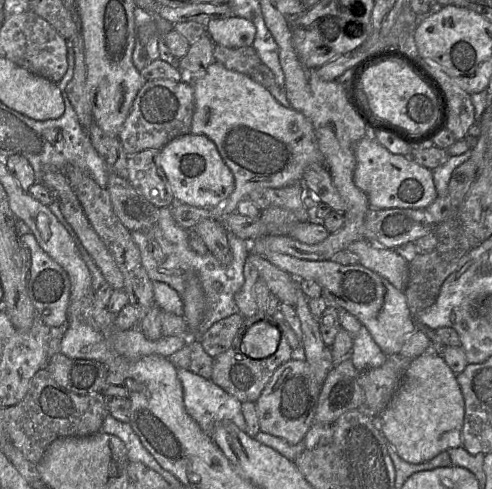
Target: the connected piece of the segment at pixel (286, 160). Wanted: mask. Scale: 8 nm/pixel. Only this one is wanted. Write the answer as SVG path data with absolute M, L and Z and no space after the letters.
M212 62L205 74L192 83L194 95L194 114L190 134L204 135L216 145L217 150L234 177L232 193L213 207L196 207L174 201L170 207L175 222L184 229L193 227L204 219L220 221L234 213L237 204L248 194L259 188L281 188L296 182L302 182L305 170L314 163L325 166L312 123L292 107L284 107L270 94L268 89L252 80L249 75L228 70L223 65Z

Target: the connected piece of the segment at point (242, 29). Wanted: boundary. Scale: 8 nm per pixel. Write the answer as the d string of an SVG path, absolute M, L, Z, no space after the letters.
M237 16L211 19L204 26L215 45L228 48L251 46L256 33L251 21Z

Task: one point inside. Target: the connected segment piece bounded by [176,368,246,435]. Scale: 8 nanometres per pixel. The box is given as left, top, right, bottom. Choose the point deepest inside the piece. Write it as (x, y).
(208, 404)

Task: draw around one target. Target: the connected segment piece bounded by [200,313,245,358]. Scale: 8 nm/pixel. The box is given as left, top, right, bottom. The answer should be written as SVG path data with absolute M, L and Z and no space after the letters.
M235 313L212 324L200 337L204 351L215 358L228 350L244 320L244 316Z

